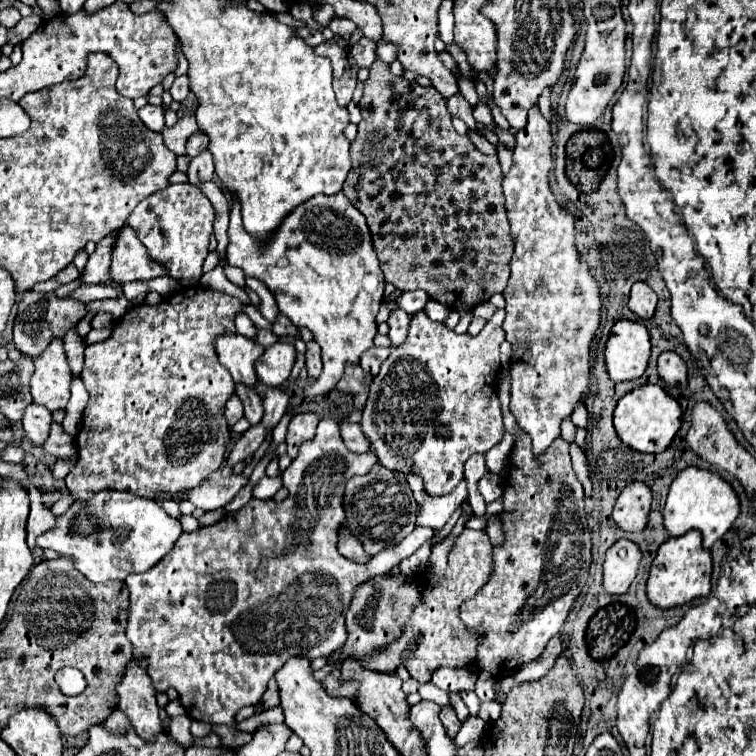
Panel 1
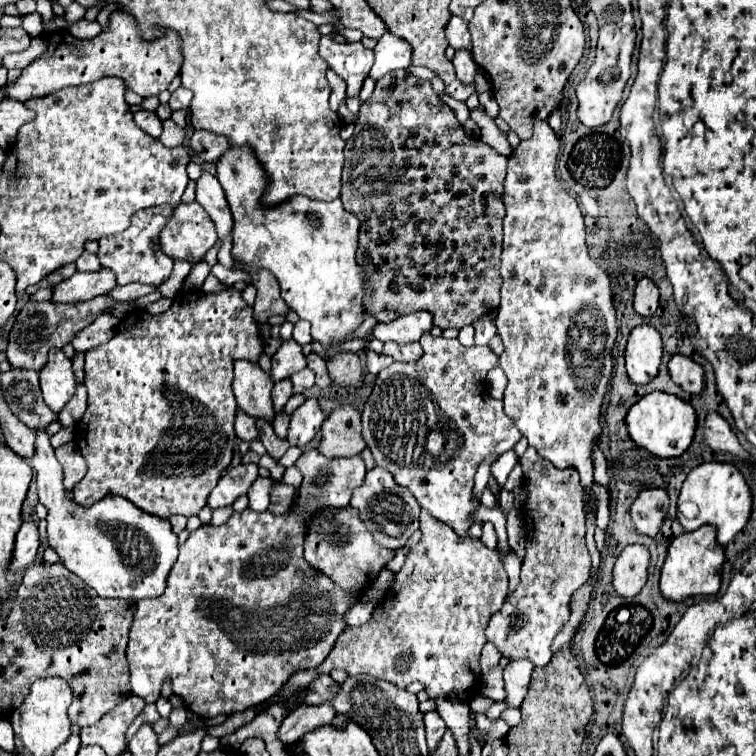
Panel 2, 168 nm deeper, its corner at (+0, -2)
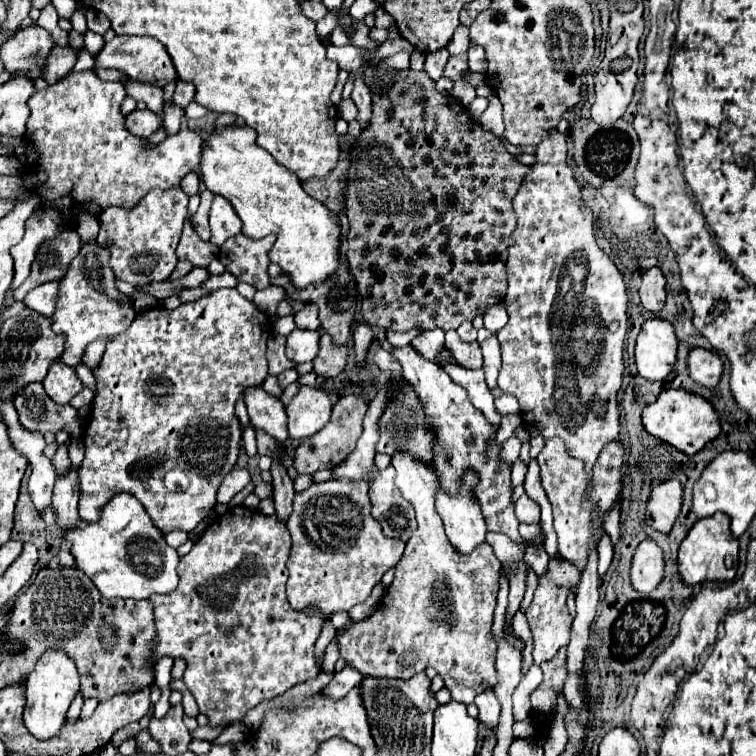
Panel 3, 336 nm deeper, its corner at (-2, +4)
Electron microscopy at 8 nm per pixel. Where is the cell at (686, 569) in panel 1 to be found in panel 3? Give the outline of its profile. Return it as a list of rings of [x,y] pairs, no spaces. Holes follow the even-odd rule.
[[[714,514],[708,518],[700,518],[680,546],[678,570],[686,584],[698,584],[704,580],[732,580],[736,576],[736,570],[726,568],[724,558],[728,554],[738,554],[738,550],[740,550],[740,542],[732,538],[732,532],[728,530],[726,514]]]

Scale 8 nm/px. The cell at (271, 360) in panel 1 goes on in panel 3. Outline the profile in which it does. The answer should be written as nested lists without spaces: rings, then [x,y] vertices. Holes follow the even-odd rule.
[[[294,330],[286,342],[286,356],[294,362],[314,360],[318,354],[320,330]]]

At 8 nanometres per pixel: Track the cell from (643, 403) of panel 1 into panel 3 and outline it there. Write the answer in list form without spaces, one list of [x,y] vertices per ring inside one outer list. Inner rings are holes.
[[[664,390],[656,398],[656,402],[644,408],[642,422],[648,434],[660,438],[662,442],[674,446],[676,450],[688,456],[694,456],[696,452],[700,452],[708,442],[716,440],[722,432],[720,416],[714,410],[714,406],[706,398],[692,394],[688,390]]]

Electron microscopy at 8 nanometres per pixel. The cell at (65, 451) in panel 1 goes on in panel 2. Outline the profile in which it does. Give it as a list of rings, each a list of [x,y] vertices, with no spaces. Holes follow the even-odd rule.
[[[74,442],[58,446],[56,456],[58,456],[58,462],[64,468],[64,488],[72,490],[74,484],[80,482],[84,478],[84,474],[86,474],[86,460],[78,452],[78,446]]]

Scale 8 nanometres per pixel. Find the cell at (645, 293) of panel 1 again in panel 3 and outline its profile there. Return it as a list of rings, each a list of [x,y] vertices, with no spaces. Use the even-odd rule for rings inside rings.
[[[658,266],[650,268],[642,276],[642,288],[640,288],[640,298],[646,310],[658,312],[664,308],[666,302],[666,280],[662,276],[662,270]]]

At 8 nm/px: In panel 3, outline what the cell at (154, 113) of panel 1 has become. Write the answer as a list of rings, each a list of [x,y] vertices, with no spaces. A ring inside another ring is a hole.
[[[134,110],[132,114],[126,116],[126,126],[128,132],[132,132],[138,138],[148,138],[152,132],[158,130],[160,122],[154,112],[150,110]]]

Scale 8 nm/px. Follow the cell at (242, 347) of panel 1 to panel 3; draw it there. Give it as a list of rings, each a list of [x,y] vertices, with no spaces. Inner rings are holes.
[[[252,386],[244,390],[246,396],[246,408],[248,408],[248,418],[250,426],[254,430],[264,430],[278,442],[288,440],[288,420],[282,402],[276,396],[266,394],[262,388]]]

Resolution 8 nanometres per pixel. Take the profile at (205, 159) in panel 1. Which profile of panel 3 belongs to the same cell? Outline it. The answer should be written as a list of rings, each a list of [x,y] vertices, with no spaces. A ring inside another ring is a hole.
[[[214,196],[210,212],[210,230],[212,230],[210,242],[216,246],[222,246],[228,238],[240,234],[240,218],[236,218],[236,212],[232,210],[228,200]]]

